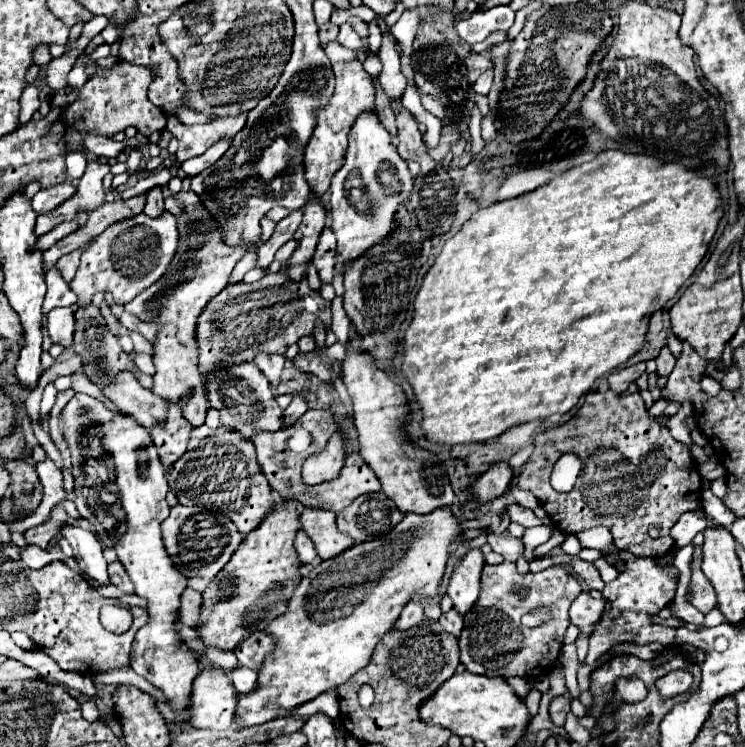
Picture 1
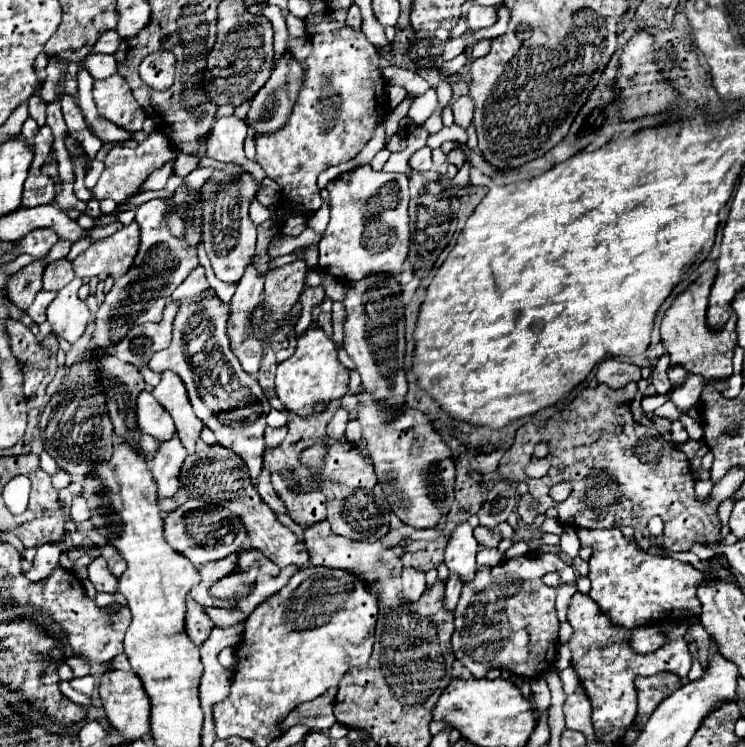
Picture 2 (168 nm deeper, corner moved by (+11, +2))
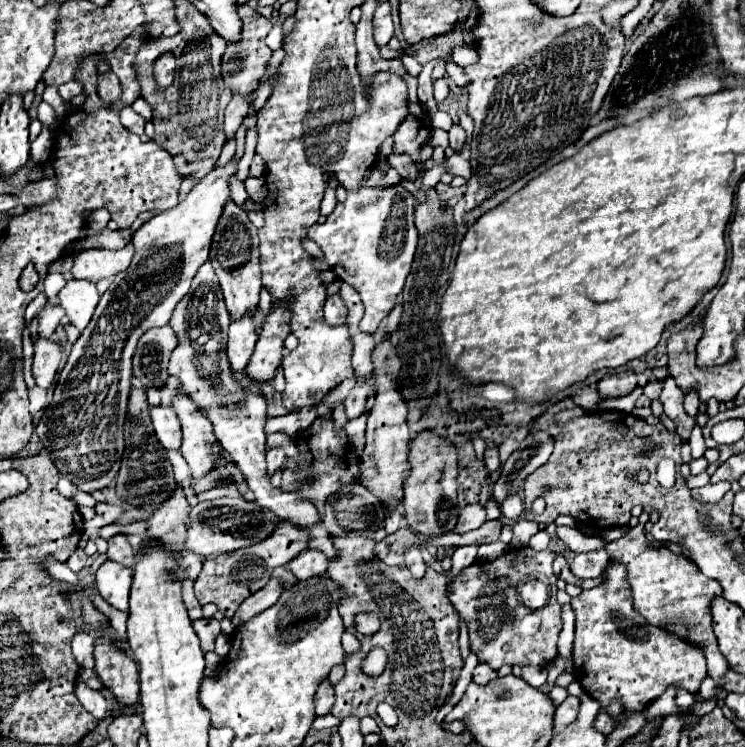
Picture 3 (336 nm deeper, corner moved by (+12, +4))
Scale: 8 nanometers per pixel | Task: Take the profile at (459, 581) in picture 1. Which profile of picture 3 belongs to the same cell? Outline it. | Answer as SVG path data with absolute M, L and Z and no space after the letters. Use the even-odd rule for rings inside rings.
M470 504L460 512L460 518L458 518L454 532L458 532L458 534L470 532L474 528L480 528L484 522L486 522L486 508L480 504Z

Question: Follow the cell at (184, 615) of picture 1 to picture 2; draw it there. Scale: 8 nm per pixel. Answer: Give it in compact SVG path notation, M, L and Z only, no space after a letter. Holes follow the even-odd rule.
M187 596L187 616L185 616L187 636L195 644L201 644L201 642L205 642L205 636L209 636L211 628L213 628L213 622L205 614L205 610L191 596Z

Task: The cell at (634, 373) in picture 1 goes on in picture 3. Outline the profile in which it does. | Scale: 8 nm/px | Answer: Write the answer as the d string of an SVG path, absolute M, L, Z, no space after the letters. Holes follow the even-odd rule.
M624 372L624 374L614 374L614 376L604 376L598 382L598 392L602 398L620 398L630 394L638 386L636 374L634 372Z

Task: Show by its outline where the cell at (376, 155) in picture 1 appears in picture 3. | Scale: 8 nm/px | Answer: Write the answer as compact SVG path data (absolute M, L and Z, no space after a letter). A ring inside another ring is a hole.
M394 186L386 190L360 188L348 192L346 202L336 204L334 212L324 224L310 228L308 238L314 240L324 250L324 262L328 262L334 274L354 286L366 306L366 314L360 320L360 330L366 334L376 334L380 322L394 310L396 298L404 288L406 276L410 274L416 246L418 230L414 226L414 196L404 202L404 186Z

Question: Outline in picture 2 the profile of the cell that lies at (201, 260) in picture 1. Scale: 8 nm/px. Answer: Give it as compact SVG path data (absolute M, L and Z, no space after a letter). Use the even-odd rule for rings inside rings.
M161 372L161 382L153 388L153 396L173 416L181 444L189 454L193 454L195 440L199 438L203 422L195 416L181 378L177 378L177 374L173 372Z

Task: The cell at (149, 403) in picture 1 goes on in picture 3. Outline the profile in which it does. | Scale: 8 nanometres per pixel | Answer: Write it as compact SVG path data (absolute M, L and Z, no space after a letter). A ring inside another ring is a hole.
M156 406L150 410L154 432L166 450L180 450L182 428L176 412L170 406Z

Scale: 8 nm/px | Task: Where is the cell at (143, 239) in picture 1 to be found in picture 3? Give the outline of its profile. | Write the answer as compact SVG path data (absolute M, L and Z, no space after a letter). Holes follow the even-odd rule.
M128 244L128 246L124 246L122 250L116 250L116 252L100 250L100 248L82 250L74 258L72 276L80 278L80 280L88 280L88 282L98 282L102 278L124 272L130 266L132 256L134 256L132 244Z

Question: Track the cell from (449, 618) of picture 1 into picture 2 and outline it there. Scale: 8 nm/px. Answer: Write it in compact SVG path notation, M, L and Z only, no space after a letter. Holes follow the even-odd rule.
M449 574L449 580L445 584L445 598L443 598L443 604L445 604L447 610L451 610L451 612L455 610L459 594L461 594L461 588L463 588L463 584L457 578L457 574Z

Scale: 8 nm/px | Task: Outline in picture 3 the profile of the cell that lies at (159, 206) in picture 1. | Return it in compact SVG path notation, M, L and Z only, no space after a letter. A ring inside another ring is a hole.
M234 158L222 166L212 170L204 180L200 180L188 198L180 202L176 208L166 210L146 222L140 230L134 232L134 258L126 272L116 276L116 284L112 284L100 298L96 312L82 332L82 336L74 342L72 352L64 370L60 372L60 380L56 384L54 400L50 408L44 412L42 420L36 426L36 432L48 450L52 462L74 486L82 492L96 492L112 486L114 478L120 470L120 460L124 452L124 422L128 412L128 398L132 388L132 356L136 352L136 344L140 336L156 326L166 326L174 306L188 294L190 282L196 276L198 268L208 260L212 236L216 232L216 224L224 206L230 202L230 178L236 174Z

